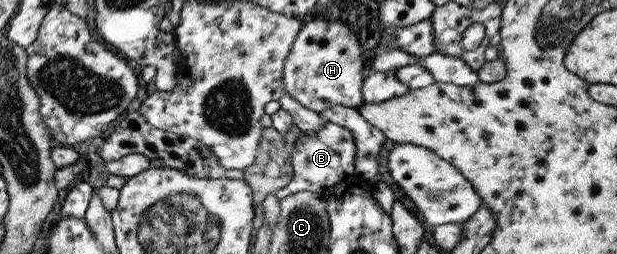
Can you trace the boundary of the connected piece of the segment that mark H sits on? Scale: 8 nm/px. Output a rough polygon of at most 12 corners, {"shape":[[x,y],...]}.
{"shape":[[312,17],[282,67],[313,112],[362,102],[359,40]]}

